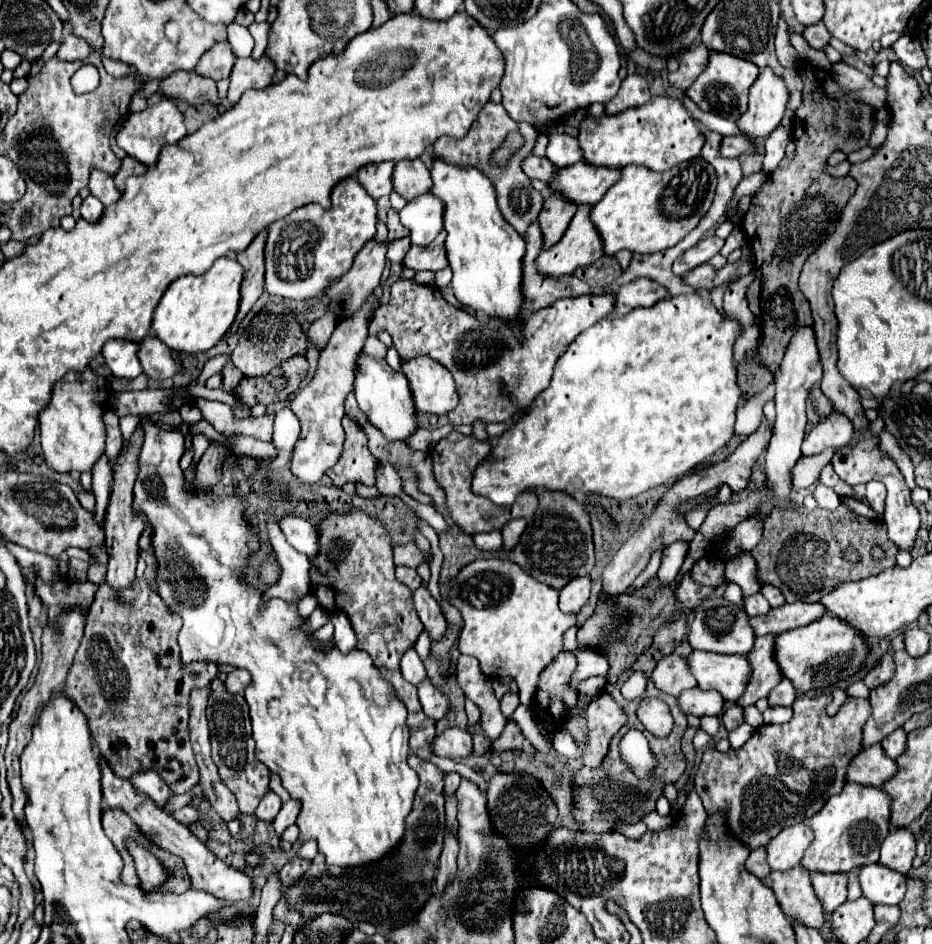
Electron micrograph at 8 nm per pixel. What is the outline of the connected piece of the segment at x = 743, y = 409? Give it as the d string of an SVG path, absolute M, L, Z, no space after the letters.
M773 383L769 387L765 387L761 393L747 399L747 403L737 409L735 433L749 437L753 431L757 431L757 427L763 419L763 405L765 405L767 399L773 399Z

